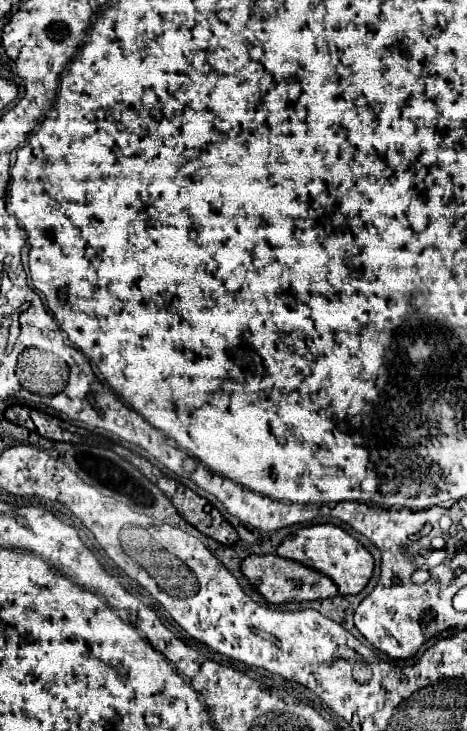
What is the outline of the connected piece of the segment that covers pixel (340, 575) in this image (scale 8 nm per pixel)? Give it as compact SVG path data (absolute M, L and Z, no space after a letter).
M332 523L310 525L310 527L298 529L298 533L292 539L286 539L280 543L276 553L280 557L288 557L306 567L322 571L338 585L340 595L360 593L368 585L368 581L372 577L372 569L374 569L372 555L352 535L348 535L346 531L342 531L340 527L336 527Z

